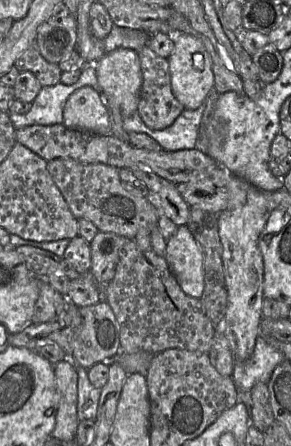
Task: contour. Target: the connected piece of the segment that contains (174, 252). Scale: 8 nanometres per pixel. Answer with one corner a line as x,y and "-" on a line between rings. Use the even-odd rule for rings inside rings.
187,225
179,226
167,241
165,258
182,290
200,299
205,288
204,259

